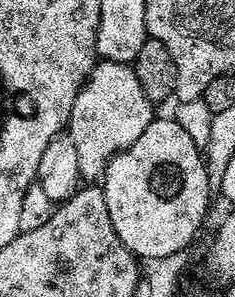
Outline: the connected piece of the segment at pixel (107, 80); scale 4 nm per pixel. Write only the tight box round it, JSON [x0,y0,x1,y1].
[66,60,154,183]

